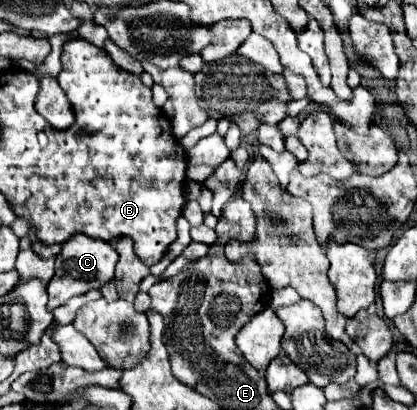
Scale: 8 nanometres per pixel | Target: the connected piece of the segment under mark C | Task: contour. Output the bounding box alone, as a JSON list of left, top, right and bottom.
[47,234,119,310]

